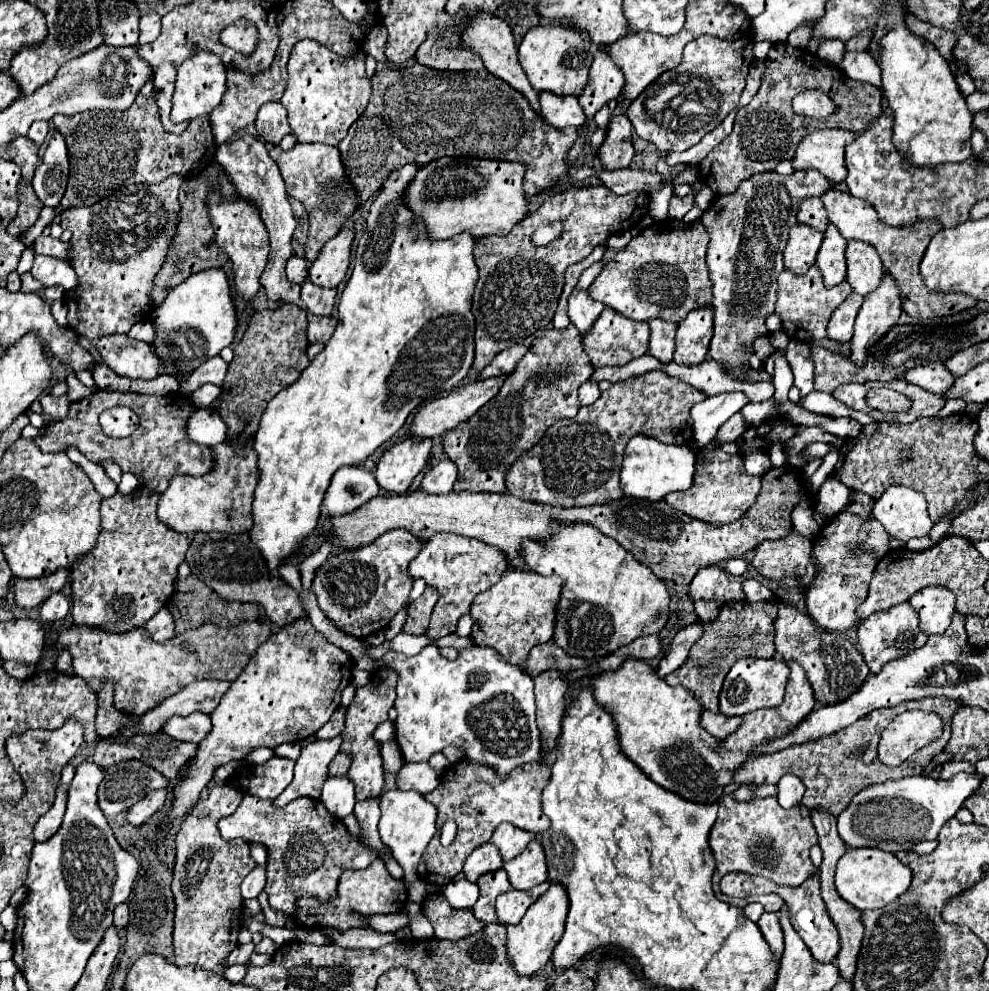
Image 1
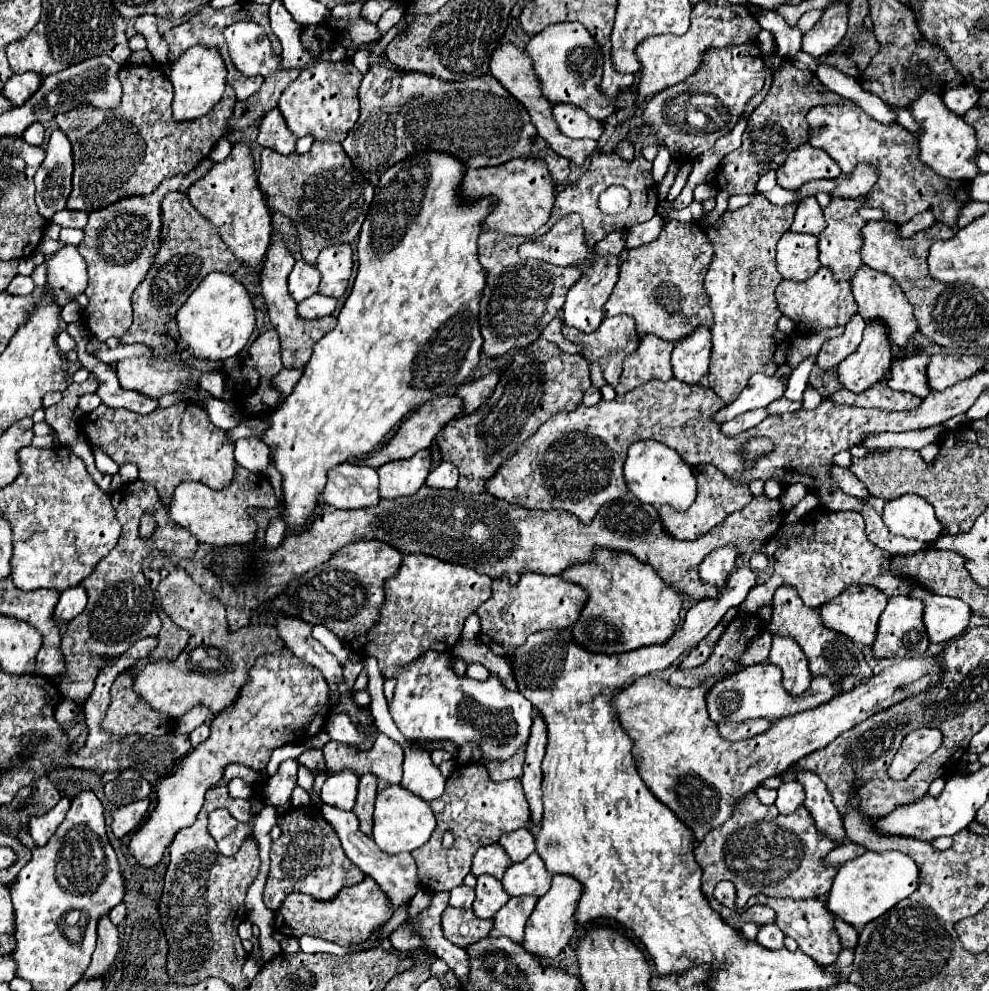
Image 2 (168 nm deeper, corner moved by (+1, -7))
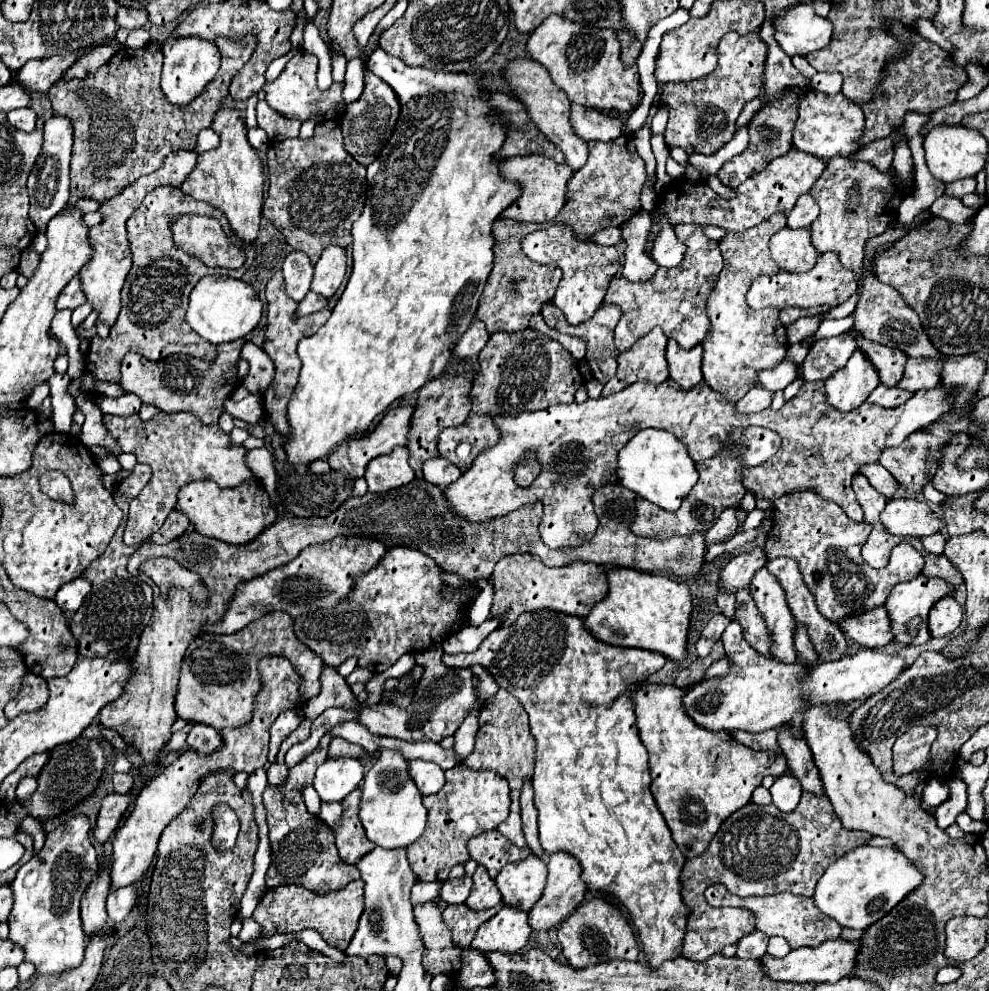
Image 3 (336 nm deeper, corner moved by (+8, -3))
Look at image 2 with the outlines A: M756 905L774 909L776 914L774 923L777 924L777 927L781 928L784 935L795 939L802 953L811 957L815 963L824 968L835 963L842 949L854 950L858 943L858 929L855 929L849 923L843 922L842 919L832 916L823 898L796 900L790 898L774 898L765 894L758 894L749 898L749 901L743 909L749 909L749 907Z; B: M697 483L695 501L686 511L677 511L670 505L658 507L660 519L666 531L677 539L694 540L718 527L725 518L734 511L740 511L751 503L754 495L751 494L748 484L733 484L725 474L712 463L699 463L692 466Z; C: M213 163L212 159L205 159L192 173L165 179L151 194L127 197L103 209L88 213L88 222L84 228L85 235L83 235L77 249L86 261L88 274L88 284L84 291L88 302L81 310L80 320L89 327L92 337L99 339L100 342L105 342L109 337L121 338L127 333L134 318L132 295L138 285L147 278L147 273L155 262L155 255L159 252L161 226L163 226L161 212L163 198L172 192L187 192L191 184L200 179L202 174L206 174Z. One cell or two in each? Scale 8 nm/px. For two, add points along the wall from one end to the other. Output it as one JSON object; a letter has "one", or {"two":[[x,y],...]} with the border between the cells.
{"A":{"two":[[833,916],[833,927],[838,934],[839,944],[842,948]]},"B":"one","C":"one"}

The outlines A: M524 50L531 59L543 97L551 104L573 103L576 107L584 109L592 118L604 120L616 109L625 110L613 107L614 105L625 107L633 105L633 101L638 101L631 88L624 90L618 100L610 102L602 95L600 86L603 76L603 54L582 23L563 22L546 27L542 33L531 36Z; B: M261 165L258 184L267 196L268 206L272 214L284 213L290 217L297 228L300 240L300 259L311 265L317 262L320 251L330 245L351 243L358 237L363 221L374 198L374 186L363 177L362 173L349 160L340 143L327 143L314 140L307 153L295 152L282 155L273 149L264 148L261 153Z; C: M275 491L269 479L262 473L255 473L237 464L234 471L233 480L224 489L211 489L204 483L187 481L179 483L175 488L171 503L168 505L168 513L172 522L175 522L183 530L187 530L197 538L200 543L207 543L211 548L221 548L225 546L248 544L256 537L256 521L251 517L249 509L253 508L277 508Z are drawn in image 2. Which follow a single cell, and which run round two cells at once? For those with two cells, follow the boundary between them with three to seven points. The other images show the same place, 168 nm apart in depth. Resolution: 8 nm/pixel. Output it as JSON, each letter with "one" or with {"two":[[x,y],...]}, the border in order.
{"A":"one","B":"one","C":"one"}

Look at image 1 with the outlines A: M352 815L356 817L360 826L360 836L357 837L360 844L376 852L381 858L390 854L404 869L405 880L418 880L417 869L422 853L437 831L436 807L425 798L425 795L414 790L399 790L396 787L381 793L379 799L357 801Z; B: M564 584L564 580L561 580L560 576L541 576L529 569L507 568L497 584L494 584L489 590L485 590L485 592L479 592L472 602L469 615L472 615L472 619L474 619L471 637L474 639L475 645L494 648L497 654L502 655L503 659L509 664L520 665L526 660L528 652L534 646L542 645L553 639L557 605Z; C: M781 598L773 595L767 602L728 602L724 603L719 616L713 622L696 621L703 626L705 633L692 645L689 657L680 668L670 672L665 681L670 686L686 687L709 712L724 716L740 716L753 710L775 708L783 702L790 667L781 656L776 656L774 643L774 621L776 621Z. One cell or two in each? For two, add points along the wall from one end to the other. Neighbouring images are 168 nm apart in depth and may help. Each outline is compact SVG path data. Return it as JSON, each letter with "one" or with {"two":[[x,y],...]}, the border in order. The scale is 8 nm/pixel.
{"A":{"two":[[379,799],[378,835],[390,853]]},"B":"one","C":{"two":[[775,656],[740,658],[723,677],[717,696],[719,712]]}}

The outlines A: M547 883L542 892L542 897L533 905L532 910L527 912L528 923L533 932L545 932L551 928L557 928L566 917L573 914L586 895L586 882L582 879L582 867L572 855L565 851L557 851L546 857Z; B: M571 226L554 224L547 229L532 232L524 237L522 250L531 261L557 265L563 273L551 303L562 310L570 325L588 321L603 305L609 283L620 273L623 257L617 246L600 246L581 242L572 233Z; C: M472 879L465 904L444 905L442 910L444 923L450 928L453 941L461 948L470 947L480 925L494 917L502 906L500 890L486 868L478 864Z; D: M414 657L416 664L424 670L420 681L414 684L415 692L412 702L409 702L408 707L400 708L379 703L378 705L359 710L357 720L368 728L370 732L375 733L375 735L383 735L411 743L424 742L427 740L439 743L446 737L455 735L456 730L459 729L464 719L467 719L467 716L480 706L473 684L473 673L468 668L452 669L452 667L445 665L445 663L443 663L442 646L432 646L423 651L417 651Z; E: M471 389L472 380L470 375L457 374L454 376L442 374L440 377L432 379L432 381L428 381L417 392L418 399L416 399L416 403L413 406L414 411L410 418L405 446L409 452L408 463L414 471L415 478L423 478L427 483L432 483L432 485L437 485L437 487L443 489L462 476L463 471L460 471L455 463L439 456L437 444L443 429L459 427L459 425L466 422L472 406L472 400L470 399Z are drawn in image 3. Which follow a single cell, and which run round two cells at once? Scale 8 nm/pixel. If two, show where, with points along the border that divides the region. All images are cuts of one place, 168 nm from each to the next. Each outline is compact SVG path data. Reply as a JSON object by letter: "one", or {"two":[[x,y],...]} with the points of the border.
{"A":"one","B":"one","C":{"two":[[465,903],[474,910],[498,908]]},"D":"one","E":{"two":[[439,456],[429,458],[422,465],[423,477]]}}

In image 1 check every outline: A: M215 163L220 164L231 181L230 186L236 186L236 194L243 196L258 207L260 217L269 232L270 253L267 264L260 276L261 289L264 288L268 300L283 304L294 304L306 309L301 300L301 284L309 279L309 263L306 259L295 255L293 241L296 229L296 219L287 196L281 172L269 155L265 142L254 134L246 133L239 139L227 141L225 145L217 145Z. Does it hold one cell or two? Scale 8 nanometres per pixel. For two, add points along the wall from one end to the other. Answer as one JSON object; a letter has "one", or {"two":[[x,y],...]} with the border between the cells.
{"A":{"two":[[294,255],[287,260],[284,270],[286,277],[293,284],[299,286]]}}

